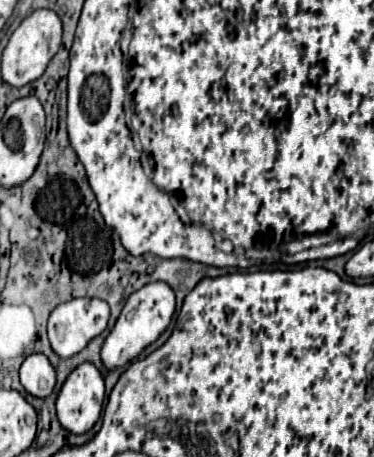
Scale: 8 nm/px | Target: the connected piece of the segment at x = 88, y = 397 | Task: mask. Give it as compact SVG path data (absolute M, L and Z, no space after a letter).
M85 362L65 380L57 396L57 418L71 434L85 434L101 416L105 384L101 372Z

